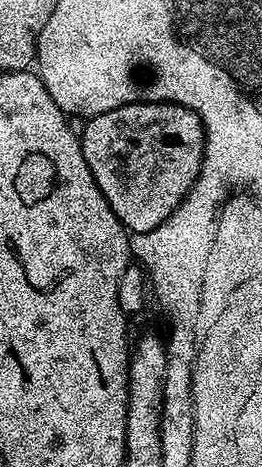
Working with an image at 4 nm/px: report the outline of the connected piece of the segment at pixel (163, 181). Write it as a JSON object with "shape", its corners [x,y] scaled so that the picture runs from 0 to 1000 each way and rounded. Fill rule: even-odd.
{"shape":[[[519,216],[344,251],[321,268],[324,278],[302,285],[317,340],[332,340],[332,358],[347,358],[347,375],[424,452],[439,452],[496,501],[557,499],[576,486],[607,486],[737,407],[782,338],[782,270],[744,238],[656,221]]]}

